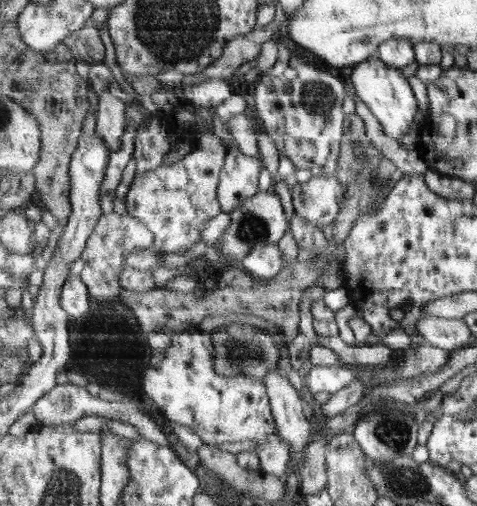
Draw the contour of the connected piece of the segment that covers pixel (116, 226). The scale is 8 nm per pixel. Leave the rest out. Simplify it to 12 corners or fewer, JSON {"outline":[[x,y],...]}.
{"outline":[[101,214],[82,255],[94,300],[119,300],[126,257],[155,248],[137,218]]}

